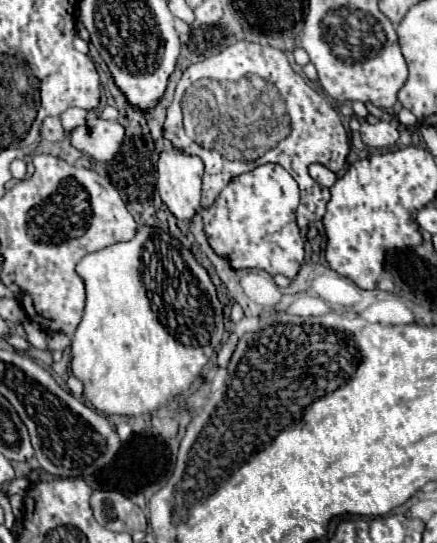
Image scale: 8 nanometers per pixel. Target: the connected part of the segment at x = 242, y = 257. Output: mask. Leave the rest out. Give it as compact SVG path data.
M260 165L256 171L242 173L232 177L232 181L220 191L218 199L212 207L202 207L202 223L204 233L208 237L210 247L218 257L226 259L232 269L264 269L268 275L284 275L294 279L304 263L304 241L300 237L300 229L296 223L296 207L300 201L300 191L296 181L280 167L280 165Z

